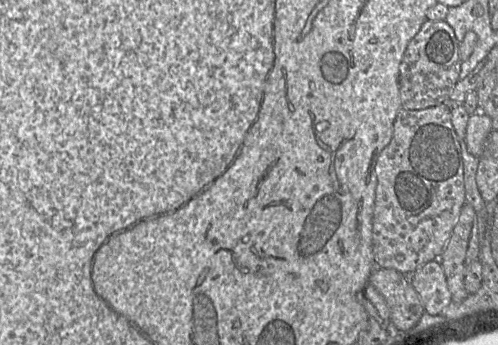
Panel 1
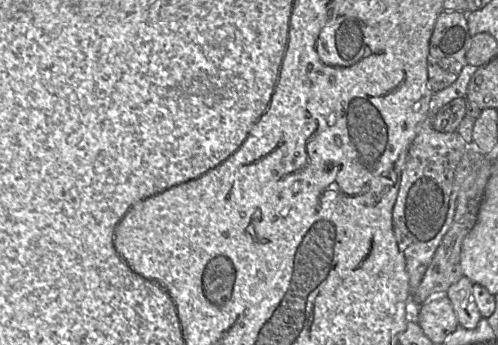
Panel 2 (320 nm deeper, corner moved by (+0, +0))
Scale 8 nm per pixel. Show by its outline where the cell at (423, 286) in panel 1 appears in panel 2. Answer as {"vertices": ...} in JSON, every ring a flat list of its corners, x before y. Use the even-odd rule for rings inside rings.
{"vertices":[[462,276,446,292,446,296,456,313,459,325,466,329,475,329,482,318,474,301,472,286,473,283,465,276]]}

